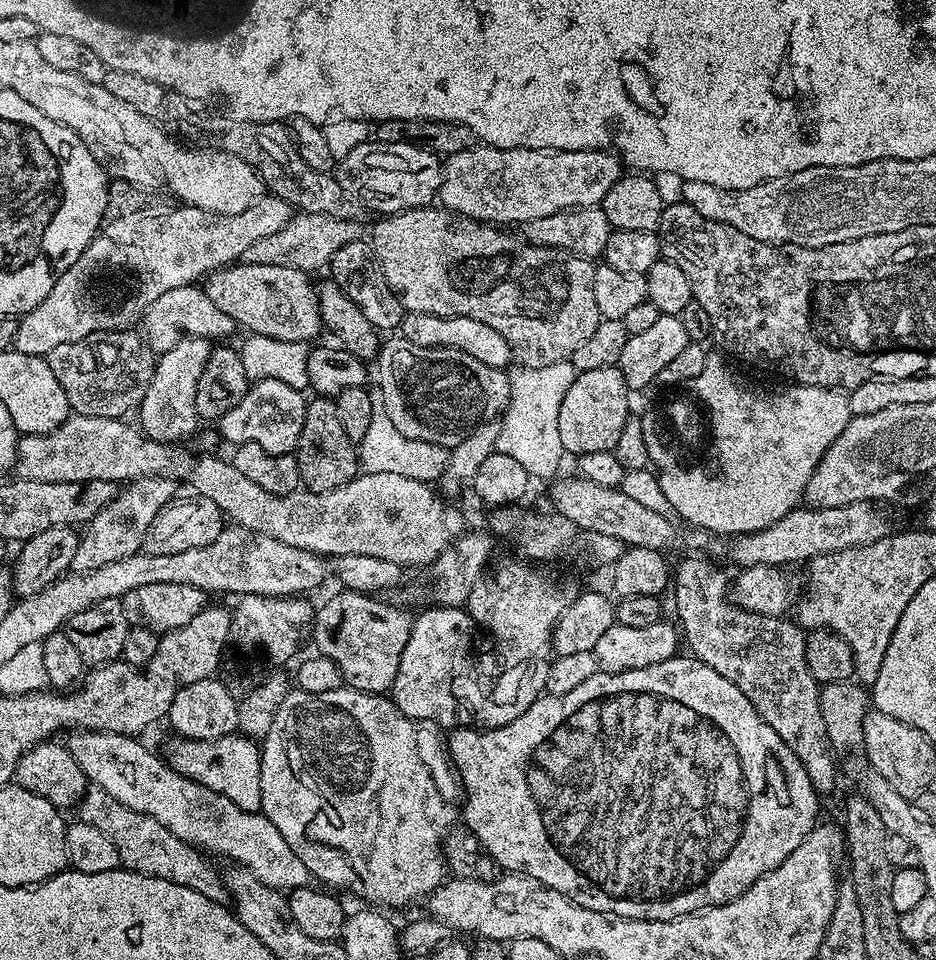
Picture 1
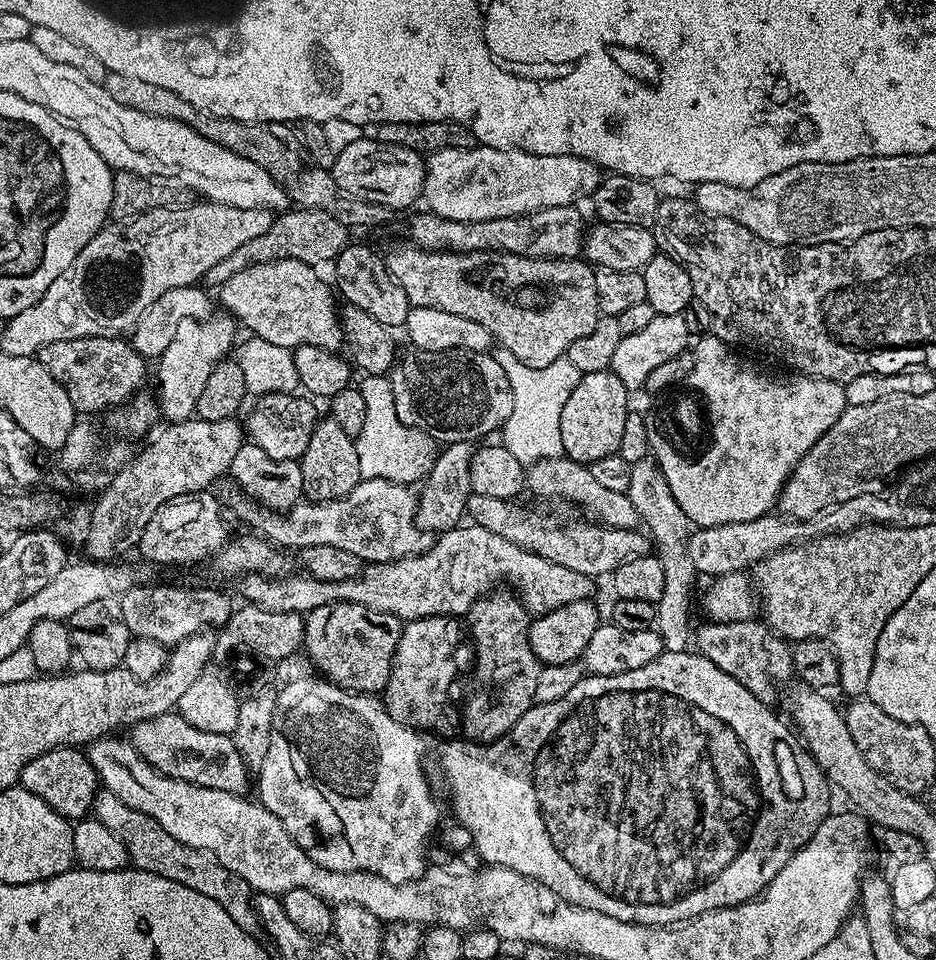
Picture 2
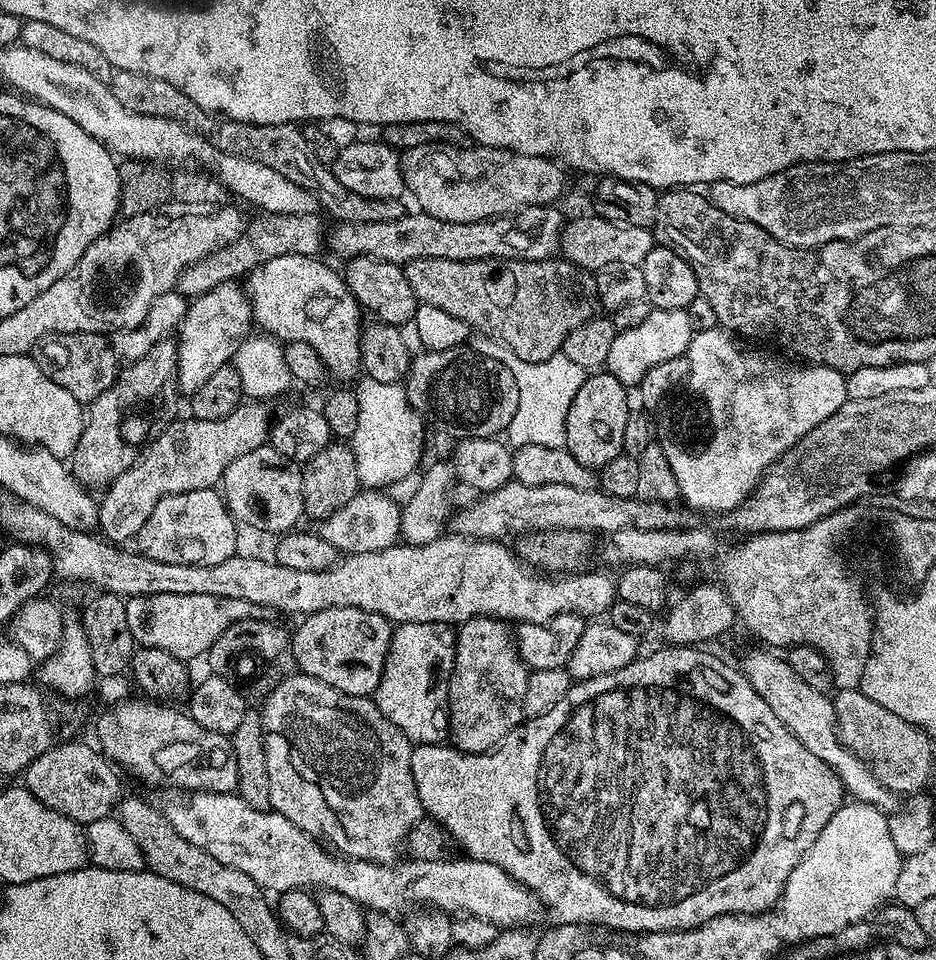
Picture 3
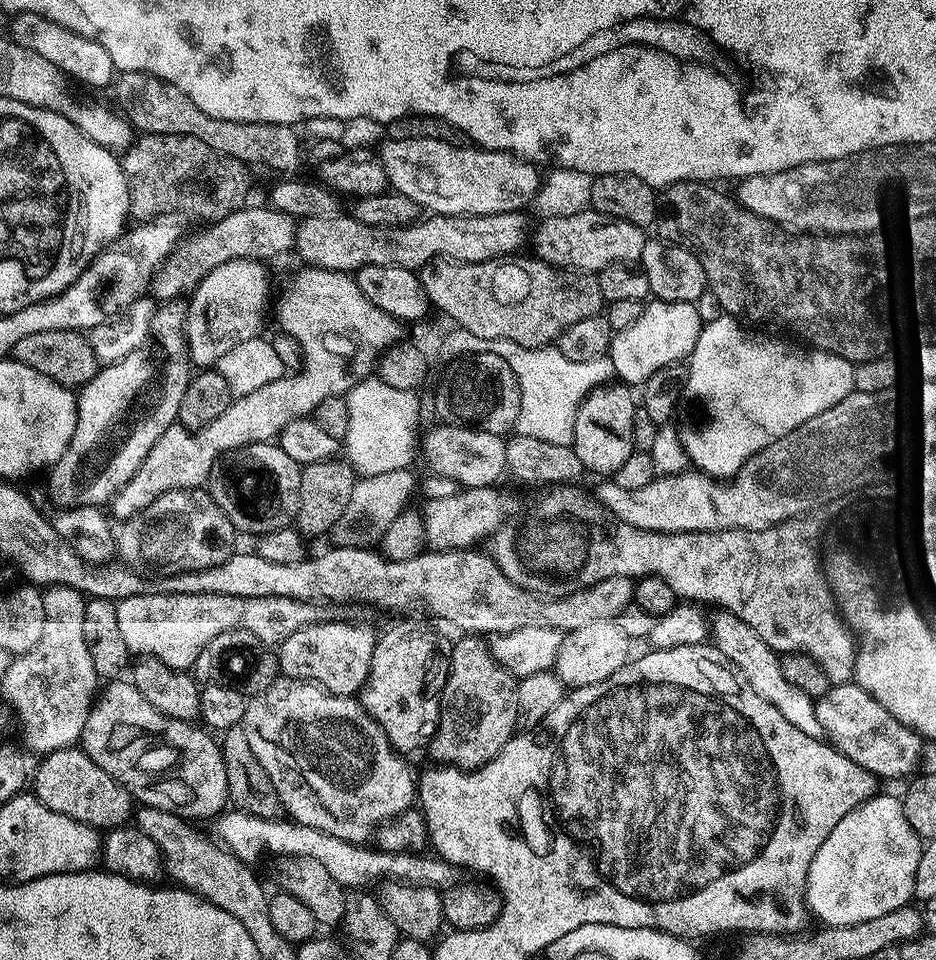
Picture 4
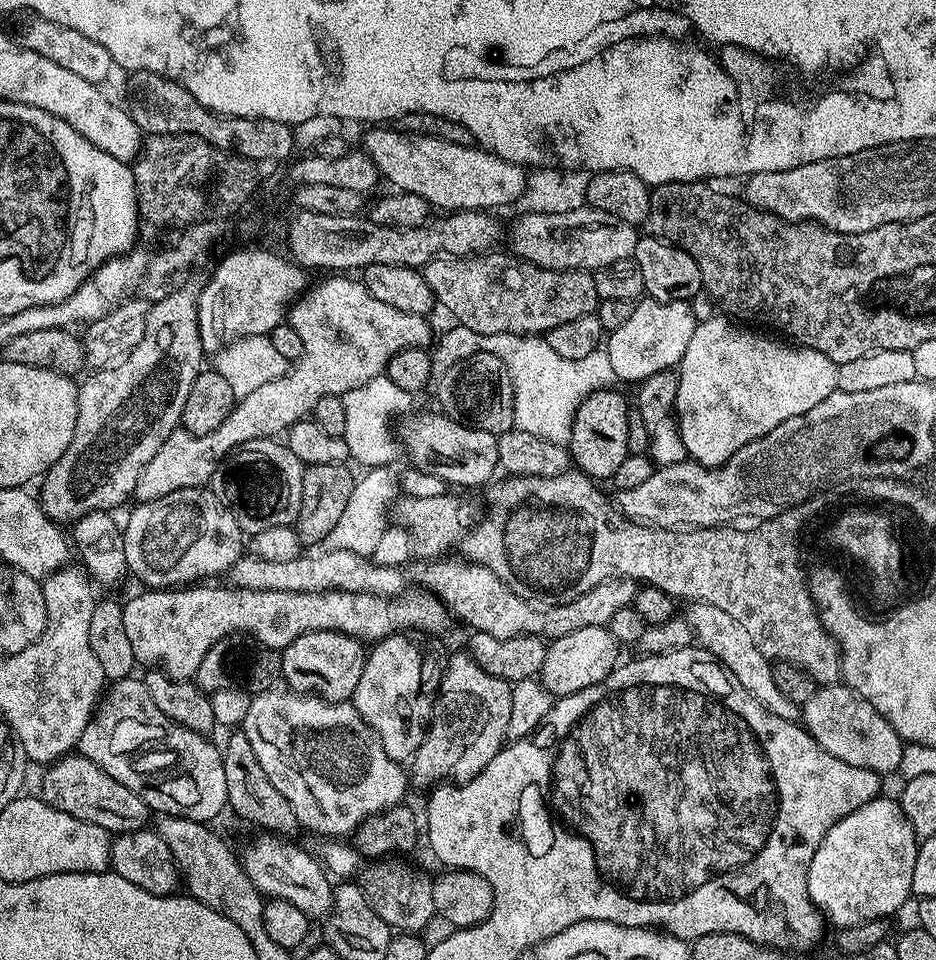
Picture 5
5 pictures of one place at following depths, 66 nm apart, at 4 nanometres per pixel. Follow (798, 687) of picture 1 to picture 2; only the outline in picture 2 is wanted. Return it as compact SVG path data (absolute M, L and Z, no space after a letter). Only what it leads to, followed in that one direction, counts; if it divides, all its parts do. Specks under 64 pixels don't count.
M756 618L717 624L704 622L700 629L695 629L694 644L701 656L710 658L718 670L726 670L726 674L742 682L750 694L757 696L766 705L771 705L776 696L772 679L775 676L793 675L792 644Z

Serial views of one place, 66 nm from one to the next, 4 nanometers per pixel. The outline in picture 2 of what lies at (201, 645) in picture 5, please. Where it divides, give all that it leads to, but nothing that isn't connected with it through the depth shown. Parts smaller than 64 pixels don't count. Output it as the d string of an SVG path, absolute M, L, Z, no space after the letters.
M141 582L135 588L126 590L120 601L122 618L126 618L126 626L133 636L154 638L154 642L169 646L175 646L178 642L190 638L190 634L195 632L222 626L234 611L231 598L216 588L178 588L174 584Z

